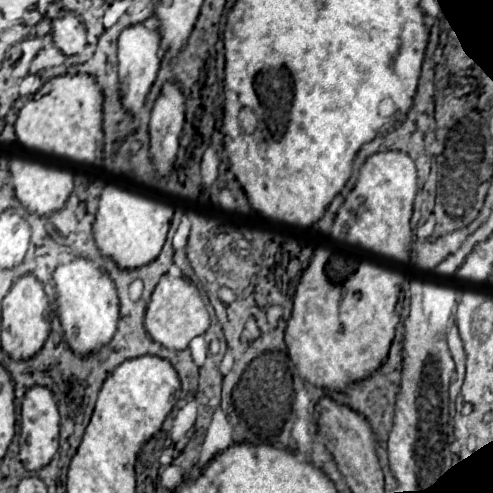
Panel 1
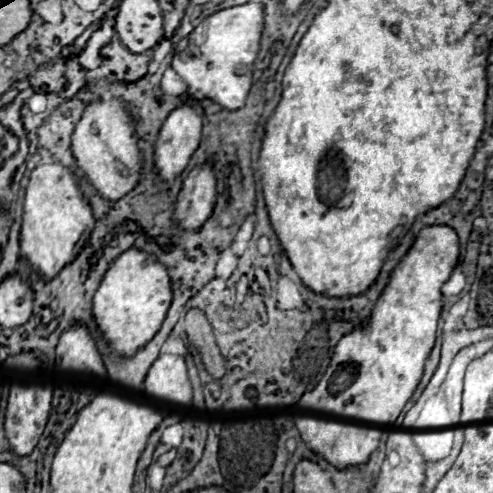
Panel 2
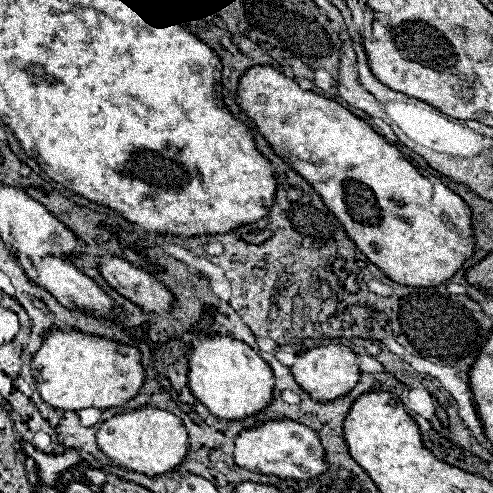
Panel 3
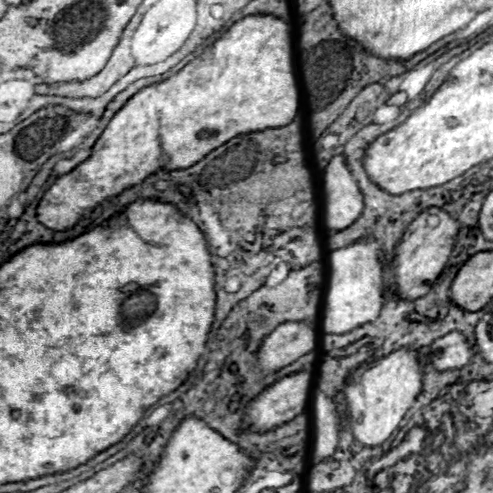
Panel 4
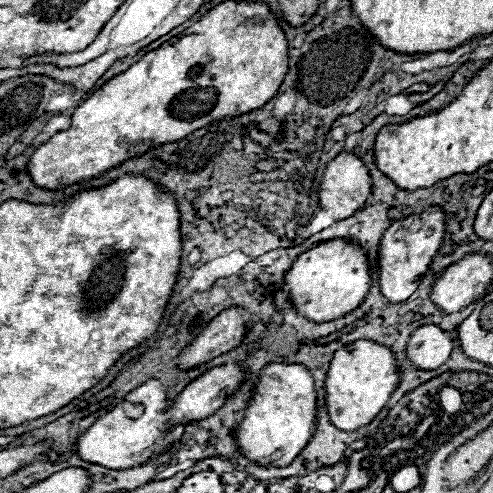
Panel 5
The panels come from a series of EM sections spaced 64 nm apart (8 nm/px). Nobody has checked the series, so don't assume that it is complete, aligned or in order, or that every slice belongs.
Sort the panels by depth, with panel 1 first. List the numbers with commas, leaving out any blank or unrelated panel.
1, 3, 5, 2, 4

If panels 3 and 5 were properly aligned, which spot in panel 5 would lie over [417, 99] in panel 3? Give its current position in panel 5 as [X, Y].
[104, 25]

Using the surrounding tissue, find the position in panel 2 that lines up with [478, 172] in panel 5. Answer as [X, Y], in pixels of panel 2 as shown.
[72, 412]

